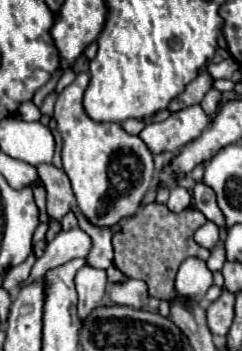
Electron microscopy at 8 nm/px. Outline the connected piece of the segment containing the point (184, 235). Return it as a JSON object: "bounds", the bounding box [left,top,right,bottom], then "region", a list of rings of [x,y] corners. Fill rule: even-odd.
{"bounds":[112,203,210,299],"region":[[[148,203],[138,211],[134,219],[124,221],[120,229],[114,233],[112,237],[114,265],[128,277],[146,281],[152,297],[172,299],[176,297],[174,277],[180,263],[186,257],[198,257],[206,261],[210,255],[206,247],[200,247],[194,241],[194,231],[204,223],[206,223],[206,217],[198,209],[188,207],[182,213],[172,213],[162,203]]]}

